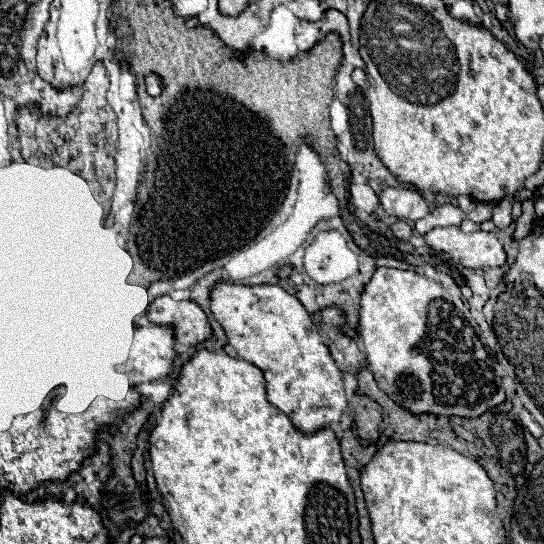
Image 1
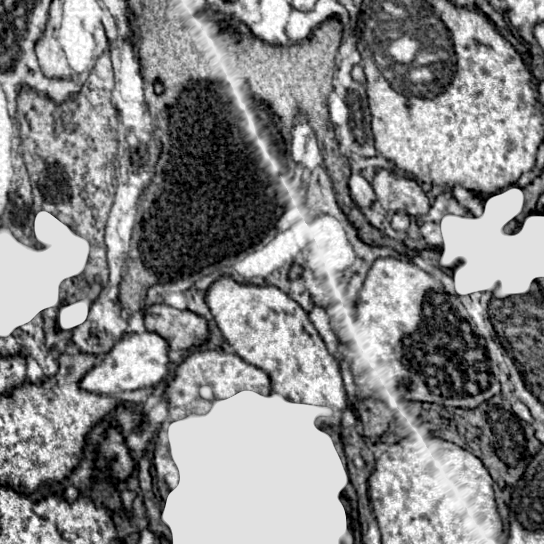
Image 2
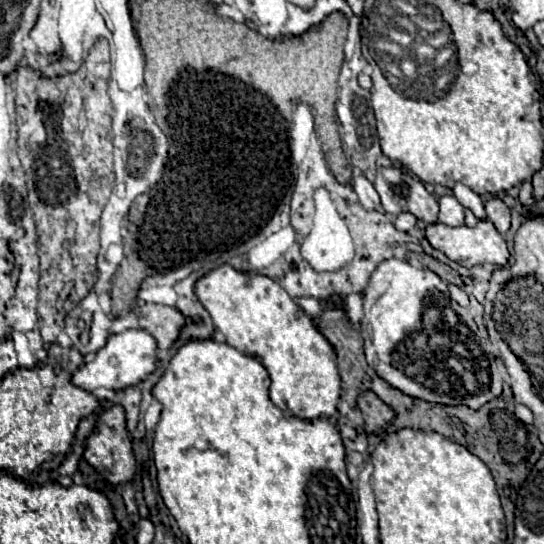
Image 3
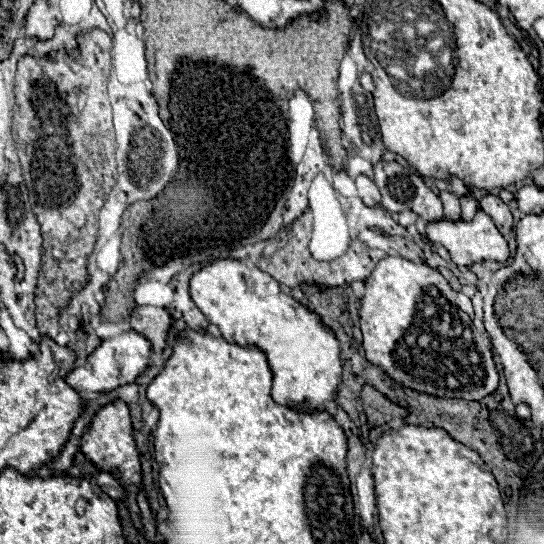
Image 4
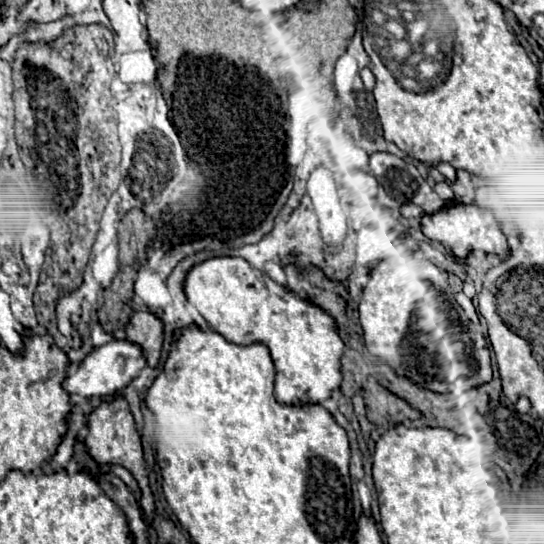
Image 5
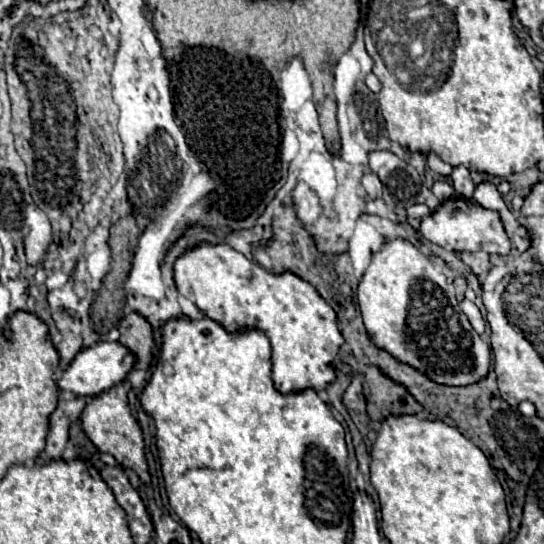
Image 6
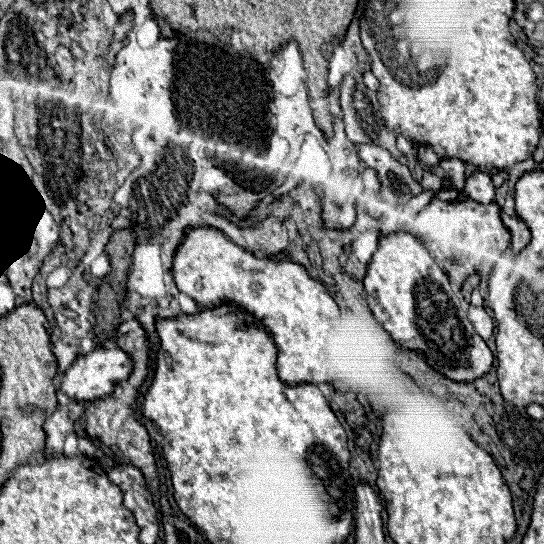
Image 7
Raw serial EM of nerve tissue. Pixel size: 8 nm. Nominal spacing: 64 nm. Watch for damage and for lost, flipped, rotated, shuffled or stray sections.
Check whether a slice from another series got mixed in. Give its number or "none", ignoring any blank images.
none

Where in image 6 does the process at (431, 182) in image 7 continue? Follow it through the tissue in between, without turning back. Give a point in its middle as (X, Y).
(444, 191)

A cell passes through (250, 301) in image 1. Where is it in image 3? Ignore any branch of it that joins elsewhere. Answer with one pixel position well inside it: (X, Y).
(254, 314)

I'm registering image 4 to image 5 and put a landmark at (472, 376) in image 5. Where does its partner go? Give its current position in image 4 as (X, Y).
(475, 379)

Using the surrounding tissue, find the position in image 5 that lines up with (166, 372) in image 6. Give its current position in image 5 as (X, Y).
(168, 376)

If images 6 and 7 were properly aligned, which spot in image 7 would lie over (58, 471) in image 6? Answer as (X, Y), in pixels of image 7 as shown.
(63, 473)

